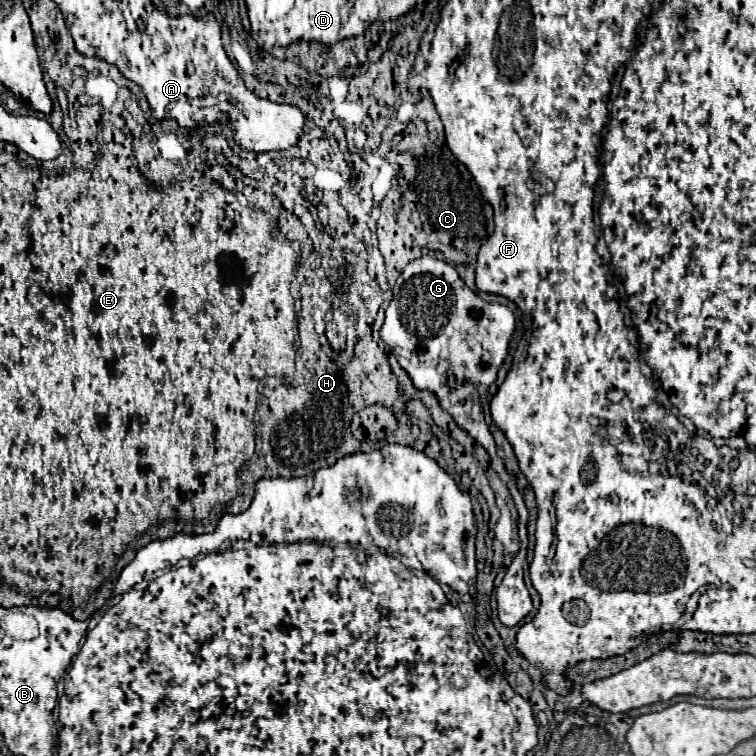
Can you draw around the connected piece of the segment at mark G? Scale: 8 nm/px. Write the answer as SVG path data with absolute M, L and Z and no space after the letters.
M419 257L405 265L393 287L393 299L385 311L385 321L379 331L381 339L389 345L397 363L407 371L417 389L431 391L441 407L453 415L457 425L465 429L479 445L483 445L491 457L491 467L507 485L517 513L519 513L519 537L521 549L513 559L503 583L497 589L499 621L507 627L517 625L531 609L531 597L523 581L523 565L527 559L527 507L513 477L505 471L503 461L497 455L497 445L481 413L481 399L487 395L489 385L497 379L497 371L507 357L509 341L515 331L515 315L509 307L499 303L487 303L473 293L453 265L435 257Z

